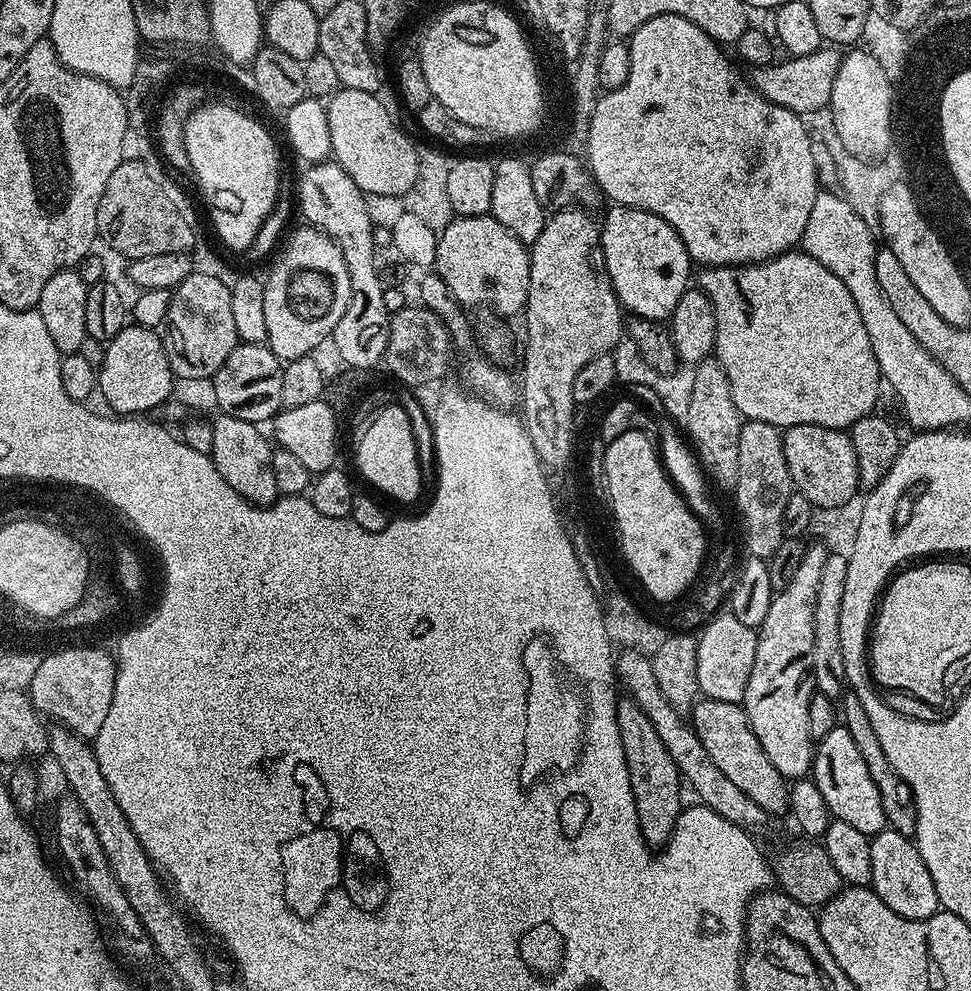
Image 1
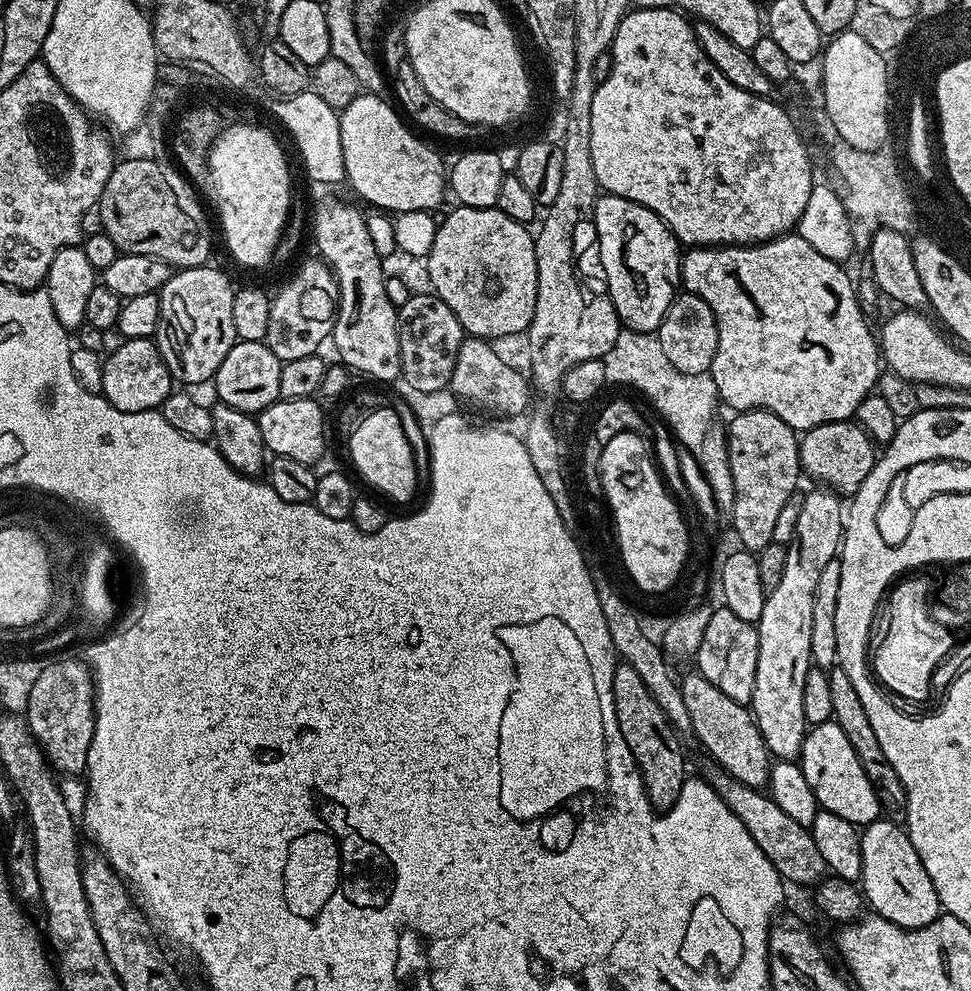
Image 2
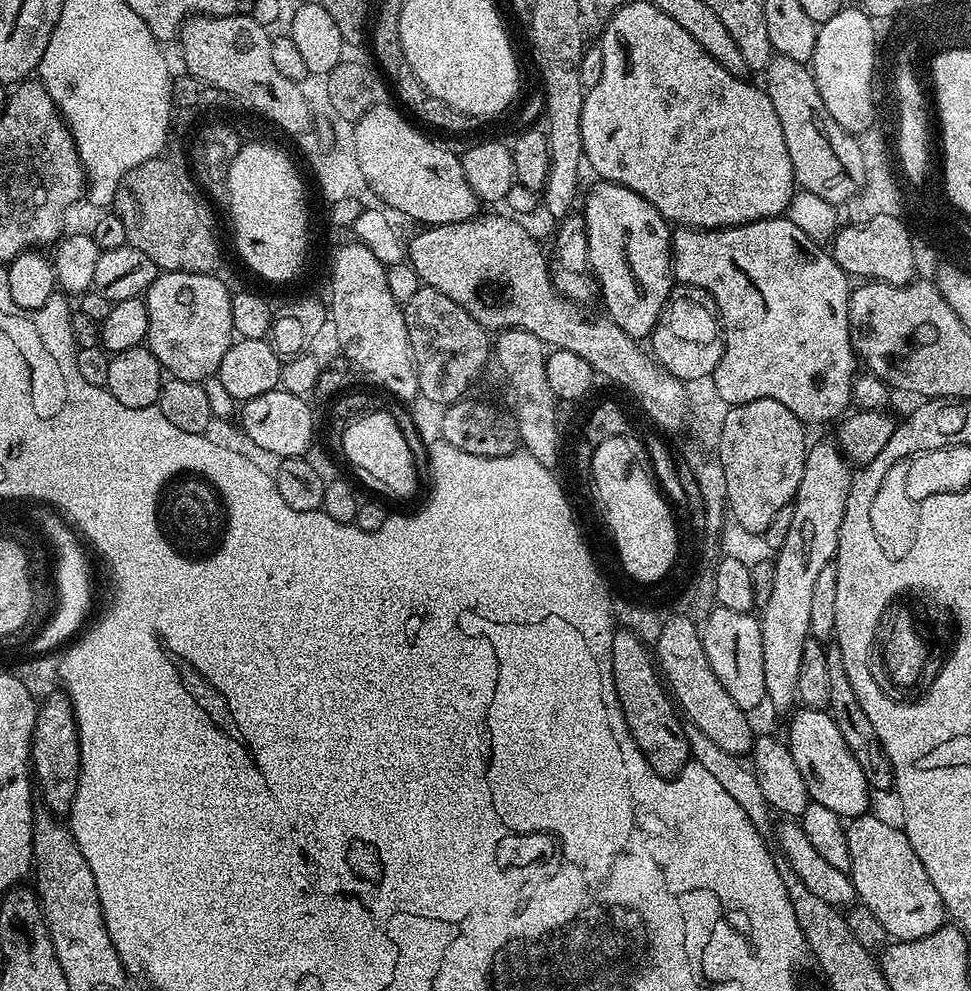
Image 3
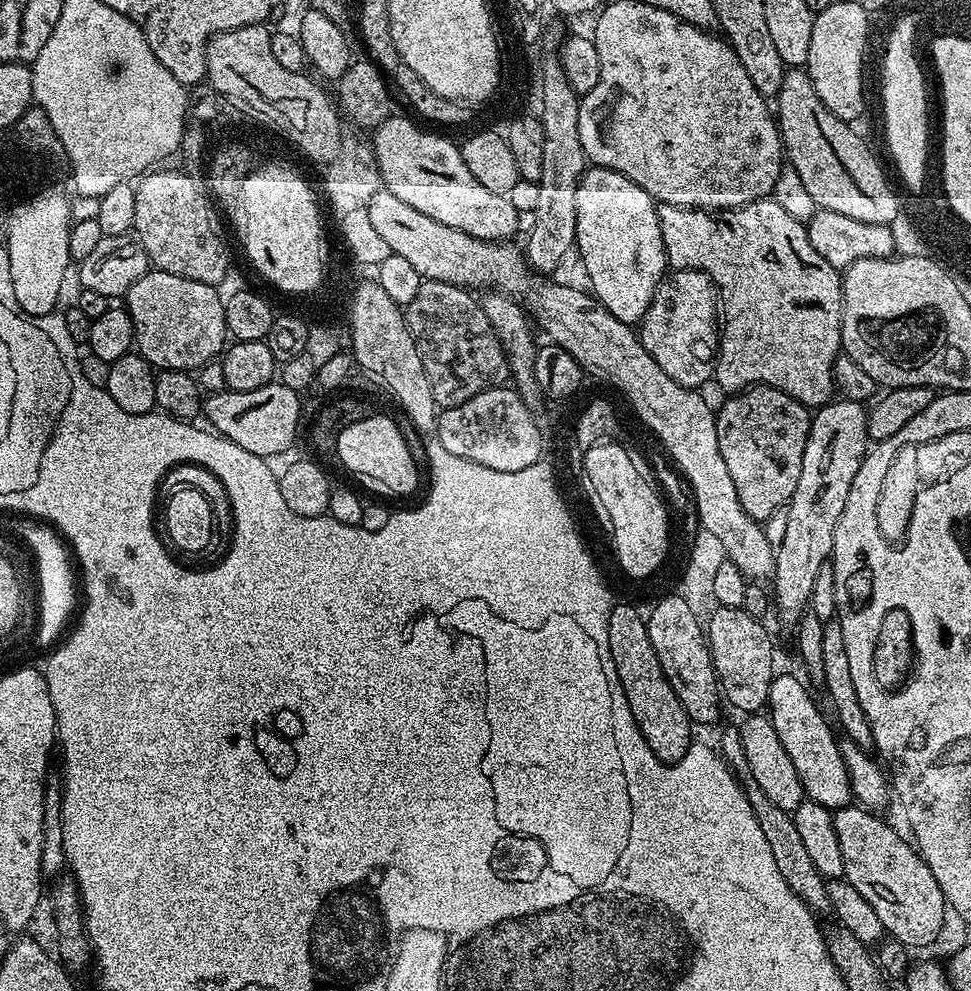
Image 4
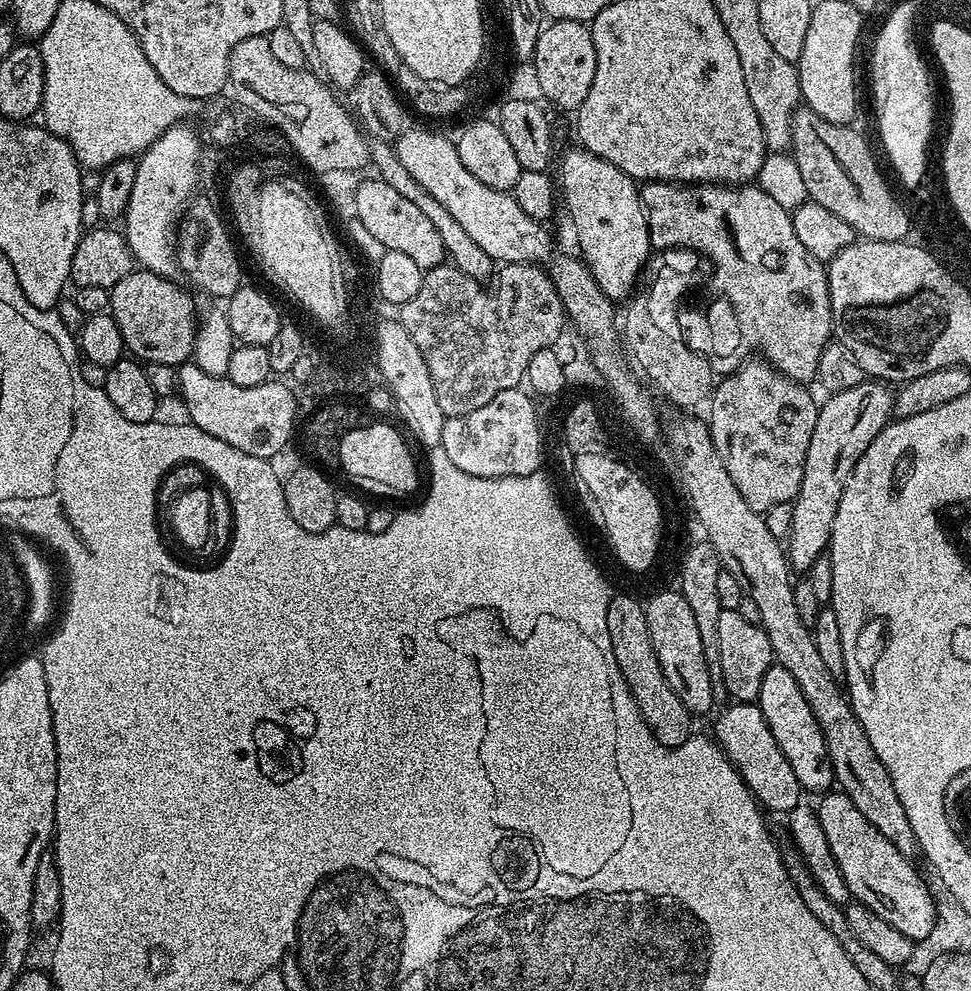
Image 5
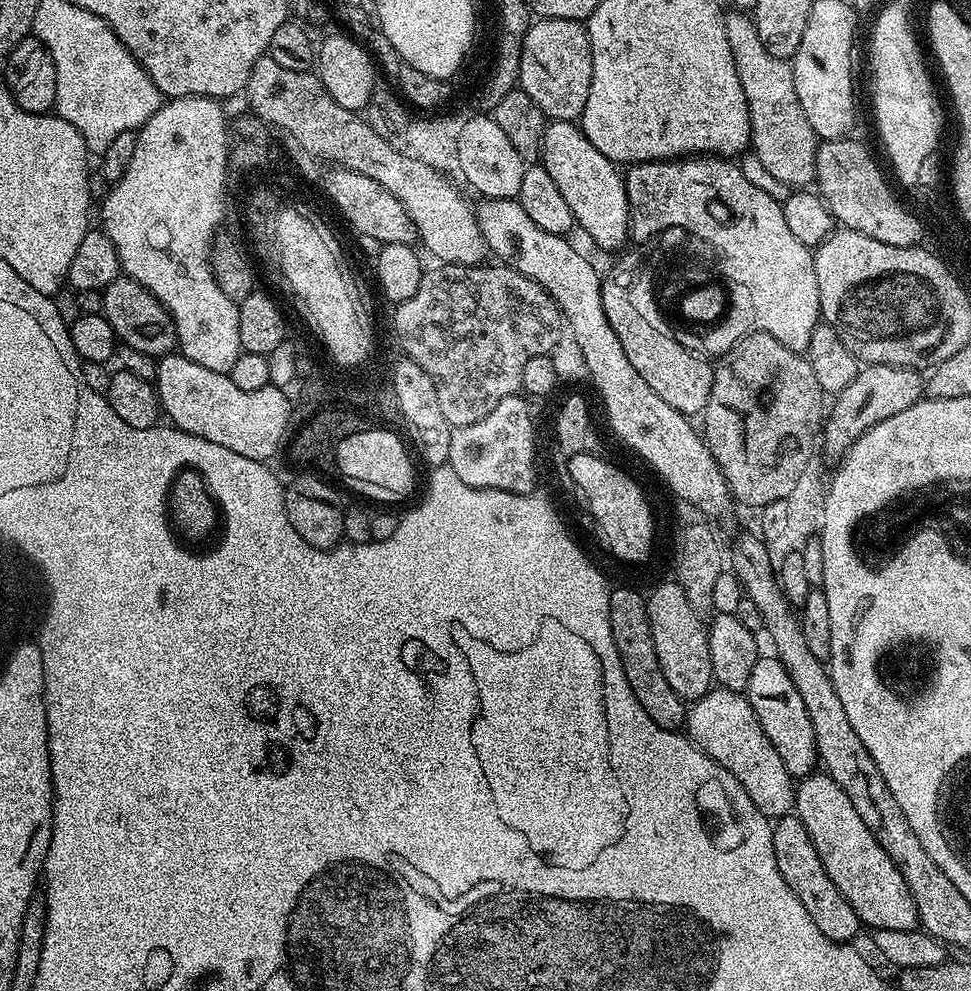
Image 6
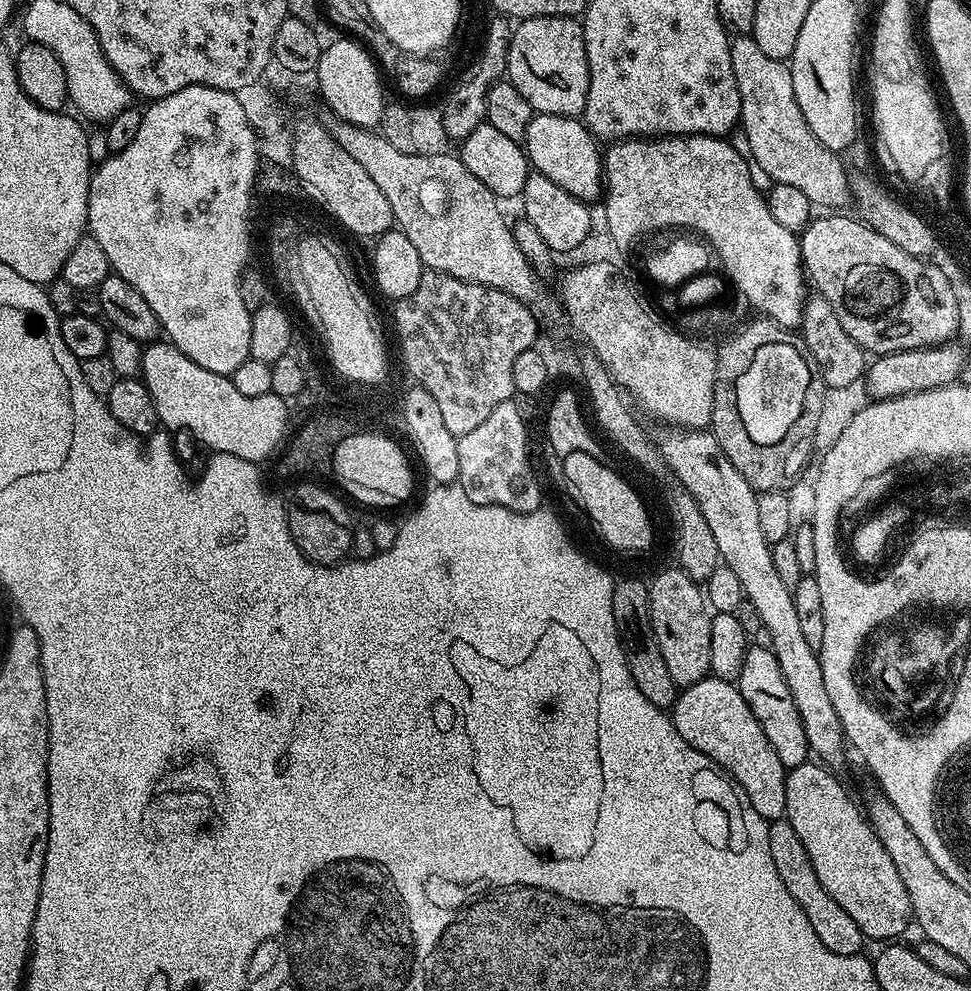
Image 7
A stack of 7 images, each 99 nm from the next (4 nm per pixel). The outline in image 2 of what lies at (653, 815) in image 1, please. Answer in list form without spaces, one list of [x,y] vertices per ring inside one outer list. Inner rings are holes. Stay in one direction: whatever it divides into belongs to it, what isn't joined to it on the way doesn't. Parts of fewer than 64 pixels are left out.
[[[625,662],[617,663],[612,679],[612,693],[618,730],[622,730],[622,738],[626,738],[626,746],[630,746],[634,754],[636,768],[640,772],[644,789],[653,808],[657,810],[673,808],[686,779],[681,737],[667,720],[666,714],[655,702],[654,695],[647,690],[641,675],[633,666]]]

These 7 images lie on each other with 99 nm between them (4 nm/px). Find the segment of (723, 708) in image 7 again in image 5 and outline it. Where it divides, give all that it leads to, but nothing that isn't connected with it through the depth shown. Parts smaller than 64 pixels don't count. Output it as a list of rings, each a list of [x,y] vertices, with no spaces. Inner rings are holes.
[[[732,702],[720,714],[716,720],[715,739],[753,796],[769,813],[786,814],[794,810],[802,802],[802,789],[798,778],[794,778],[794,769],[782,754],[782,746],[774,742],[774,734],[770,734],[770,726],[766,726],[759,703]]]

